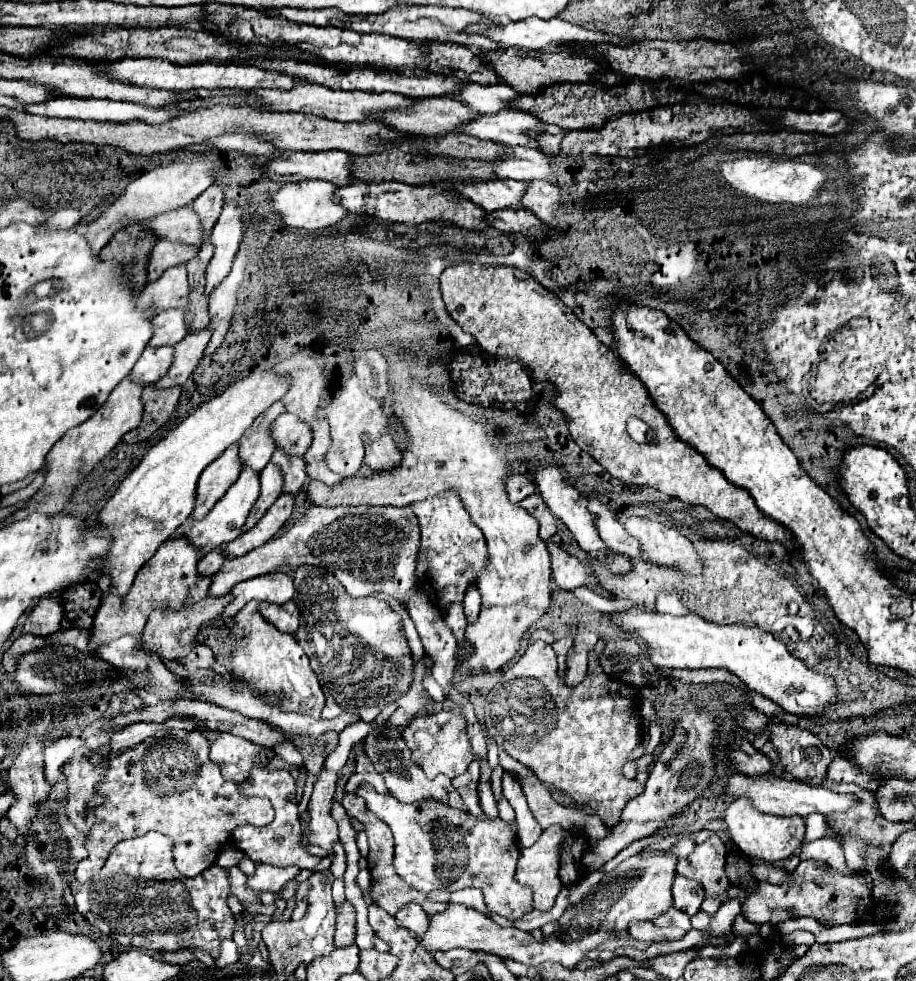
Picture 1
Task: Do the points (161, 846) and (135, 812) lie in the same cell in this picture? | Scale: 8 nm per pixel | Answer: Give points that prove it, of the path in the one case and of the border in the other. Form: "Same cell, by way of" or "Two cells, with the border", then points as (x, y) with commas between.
Two cells, with the border (123, 842), (130, 838), (144, 836), (144, 834), (151, 831), (161, 832), (167, 837), (173, 838), (175, 844), (173, 849), (174, 862), (178, 869)

